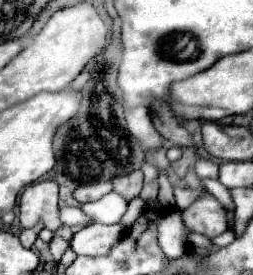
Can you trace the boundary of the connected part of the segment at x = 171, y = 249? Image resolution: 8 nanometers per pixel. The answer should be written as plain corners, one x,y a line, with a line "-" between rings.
176,208
171,212
163,214
163,221
159,225
159,245
163,253
171,259
177,259
183,255
183,239
187,235
183,233
183,221
181,211

